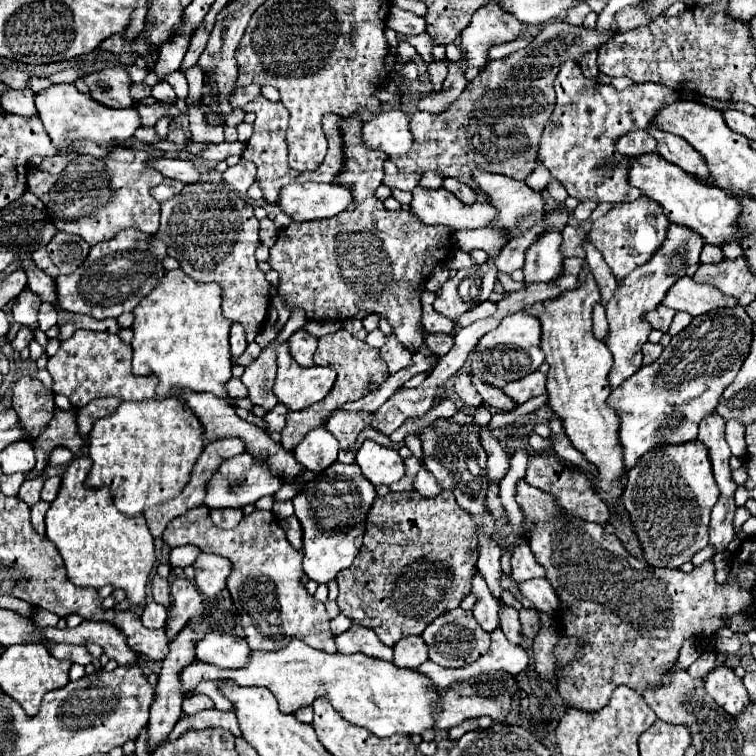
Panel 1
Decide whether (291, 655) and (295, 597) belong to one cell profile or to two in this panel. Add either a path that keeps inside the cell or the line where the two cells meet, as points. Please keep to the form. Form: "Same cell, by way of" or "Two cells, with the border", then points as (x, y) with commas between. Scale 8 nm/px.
Two cells, with the border (252, 650), (276, 651), (286, 646), (290, 640), (297, 638), (304, 641), (309, 647), (318, 649), (318, 651), (325, 651), (330, 654), (338, 652)

